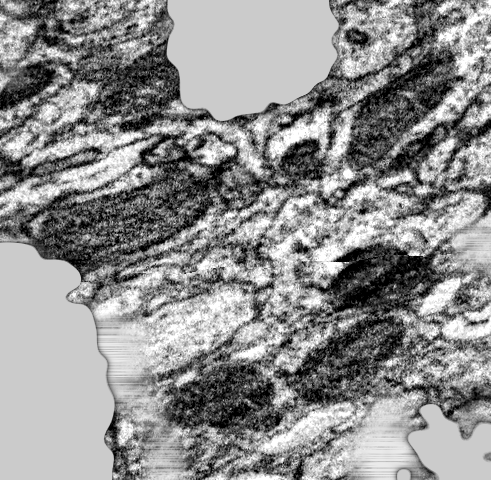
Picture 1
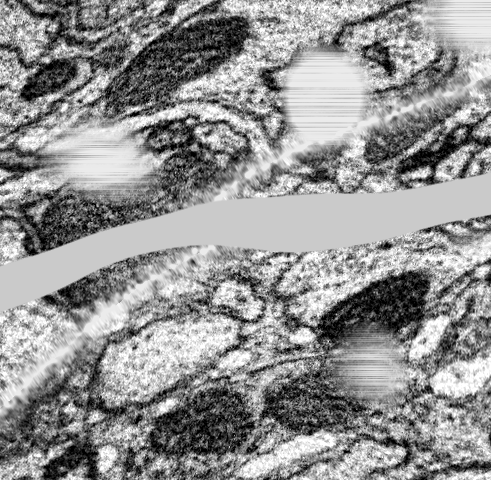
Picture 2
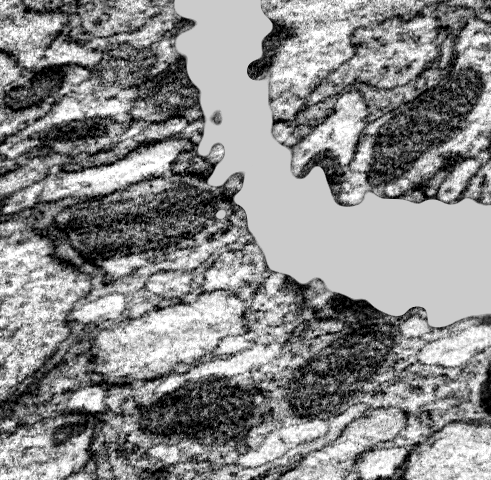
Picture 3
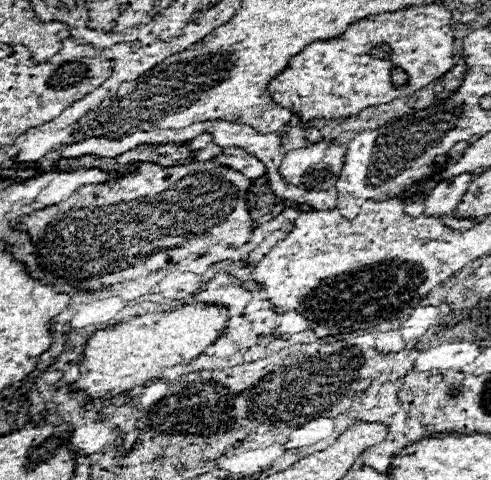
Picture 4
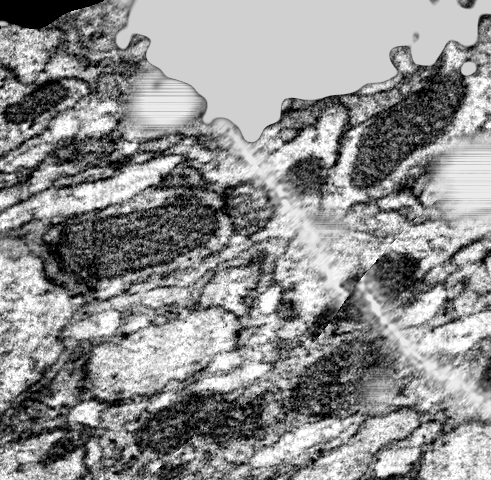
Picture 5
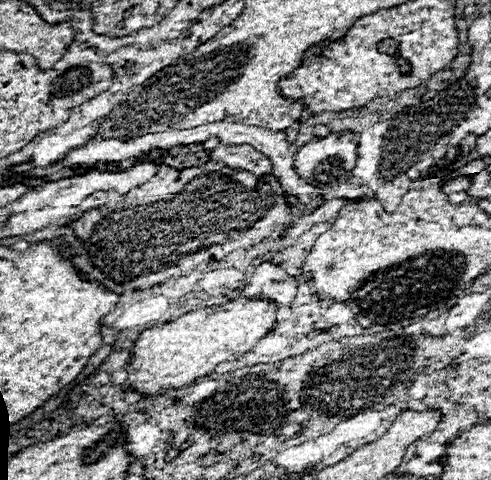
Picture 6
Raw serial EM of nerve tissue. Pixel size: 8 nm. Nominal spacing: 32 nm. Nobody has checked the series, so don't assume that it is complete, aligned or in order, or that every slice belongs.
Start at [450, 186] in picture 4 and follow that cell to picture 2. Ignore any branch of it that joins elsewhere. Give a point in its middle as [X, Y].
[451, 166]

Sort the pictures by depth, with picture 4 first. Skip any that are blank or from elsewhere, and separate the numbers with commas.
4, 6, 2, 1, 5, 3

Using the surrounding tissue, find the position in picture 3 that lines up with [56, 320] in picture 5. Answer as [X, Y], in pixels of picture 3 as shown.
[60, 305]

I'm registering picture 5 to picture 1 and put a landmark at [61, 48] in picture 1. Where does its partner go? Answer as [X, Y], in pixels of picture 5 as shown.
[83, 63]

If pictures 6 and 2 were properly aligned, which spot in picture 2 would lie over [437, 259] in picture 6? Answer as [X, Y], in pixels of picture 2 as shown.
[401, 281]

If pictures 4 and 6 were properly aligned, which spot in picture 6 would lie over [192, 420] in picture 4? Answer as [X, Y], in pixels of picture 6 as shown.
[241, 416]

